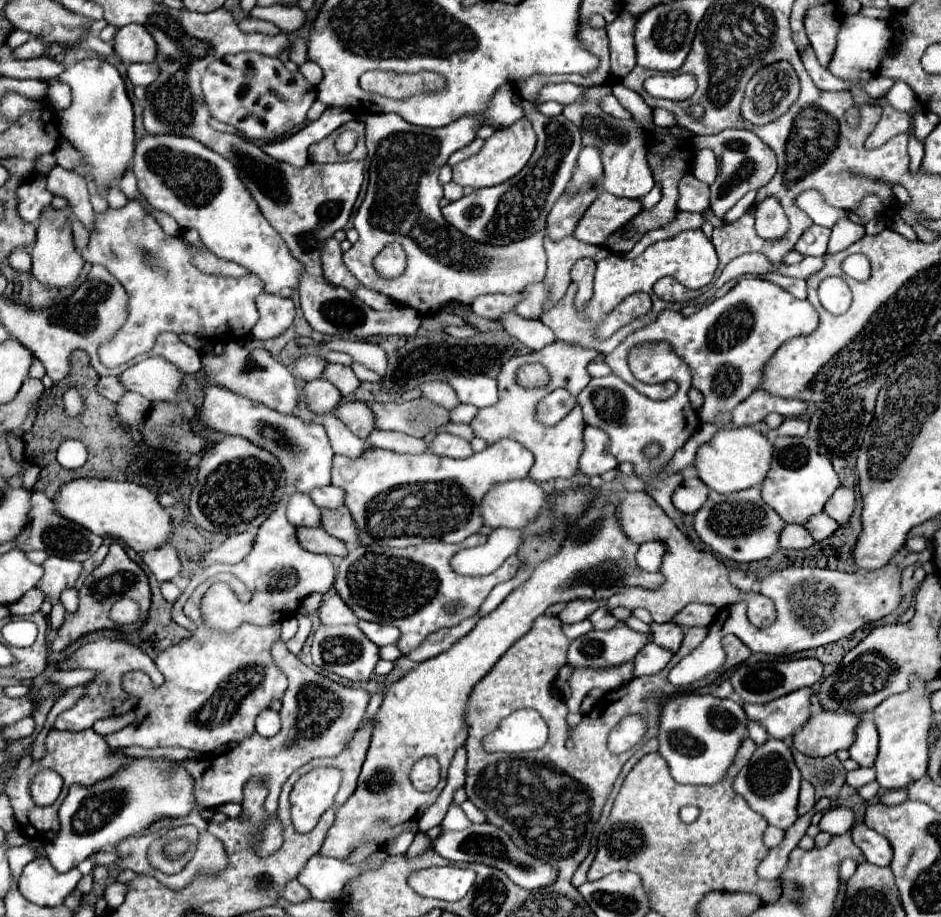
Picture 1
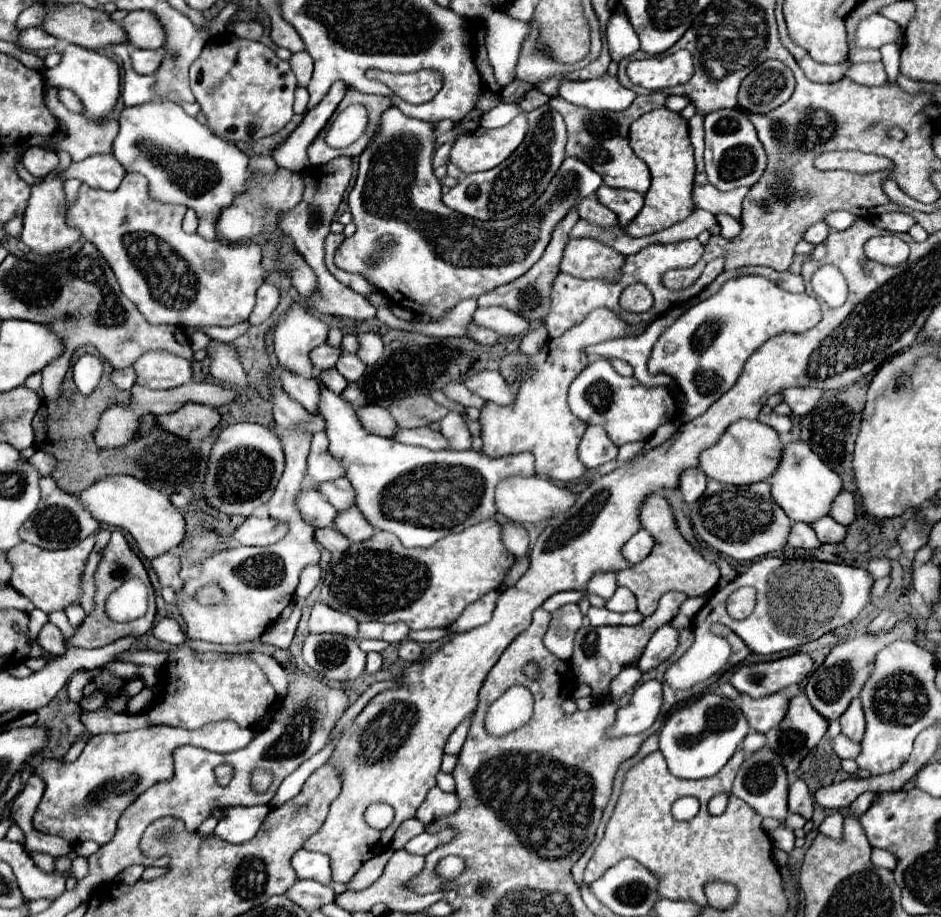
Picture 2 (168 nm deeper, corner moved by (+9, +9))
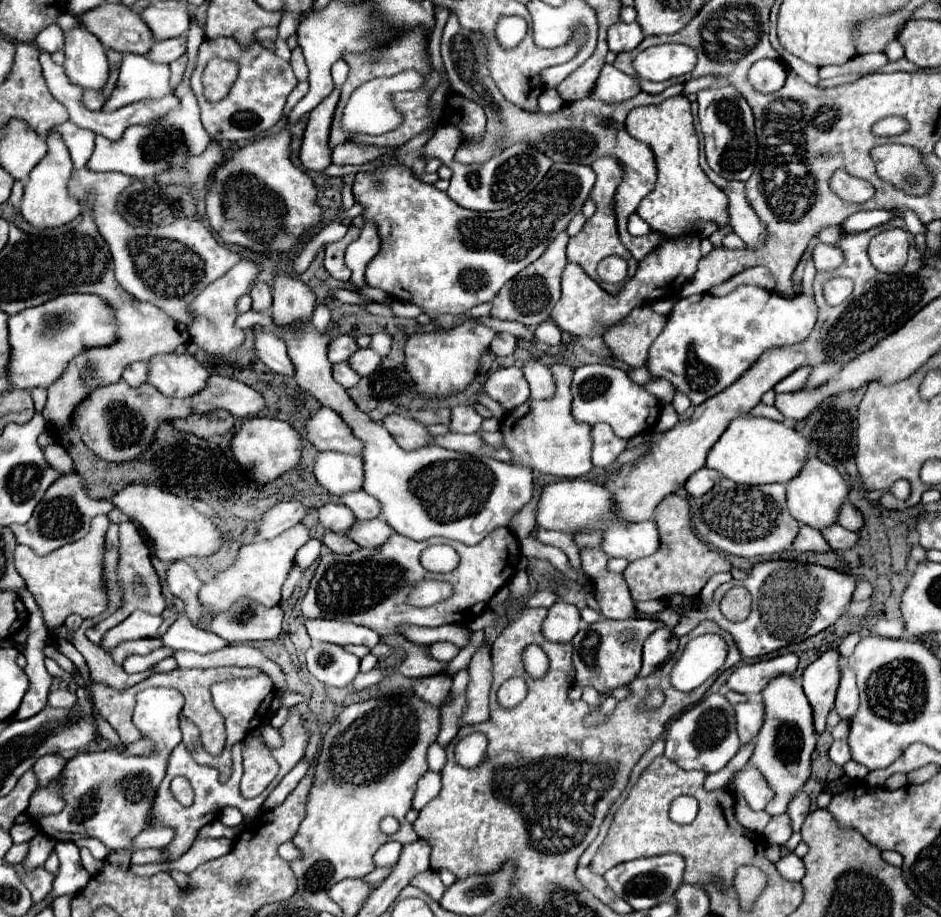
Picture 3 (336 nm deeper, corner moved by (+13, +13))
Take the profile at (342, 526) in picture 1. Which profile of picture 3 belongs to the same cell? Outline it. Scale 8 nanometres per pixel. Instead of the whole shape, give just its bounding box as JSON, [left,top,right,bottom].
[345,519,391,547]

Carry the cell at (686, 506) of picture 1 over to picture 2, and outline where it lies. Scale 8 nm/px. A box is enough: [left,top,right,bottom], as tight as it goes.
[679,469,707,503]

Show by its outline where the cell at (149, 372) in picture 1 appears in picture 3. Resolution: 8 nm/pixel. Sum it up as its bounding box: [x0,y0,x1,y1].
[147,353,209,397]

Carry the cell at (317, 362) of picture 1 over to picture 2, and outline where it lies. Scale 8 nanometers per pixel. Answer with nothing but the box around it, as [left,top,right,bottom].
[311,345,343,371]

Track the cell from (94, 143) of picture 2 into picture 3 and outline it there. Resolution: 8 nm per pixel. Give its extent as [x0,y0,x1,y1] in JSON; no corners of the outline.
[103,53,174,111]

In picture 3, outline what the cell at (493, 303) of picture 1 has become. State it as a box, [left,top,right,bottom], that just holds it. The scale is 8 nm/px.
[491,231,569,325]

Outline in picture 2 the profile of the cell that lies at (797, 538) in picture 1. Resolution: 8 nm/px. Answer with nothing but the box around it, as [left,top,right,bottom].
[787,523,821,549]

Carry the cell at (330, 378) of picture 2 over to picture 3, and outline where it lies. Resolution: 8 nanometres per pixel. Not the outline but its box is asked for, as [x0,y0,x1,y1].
[333,363,361,389]

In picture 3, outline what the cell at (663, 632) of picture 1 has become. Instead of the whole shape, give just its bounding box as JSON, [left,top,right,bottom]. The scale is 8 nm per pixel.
[639,627,679,677]

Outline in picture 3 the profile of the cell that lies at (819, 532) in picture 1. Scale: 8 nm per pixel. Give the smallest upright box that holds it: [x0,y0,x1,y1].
[821,525,857,551]

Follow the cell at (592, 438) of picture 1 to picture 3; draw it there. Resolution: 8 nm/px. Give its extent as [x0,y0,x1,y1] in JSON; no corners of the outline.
[591,423,627,467]

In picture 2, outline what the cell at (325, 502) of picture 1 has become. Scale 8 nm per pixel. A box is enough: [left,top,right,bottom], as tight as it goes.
[319,477,355,511]

